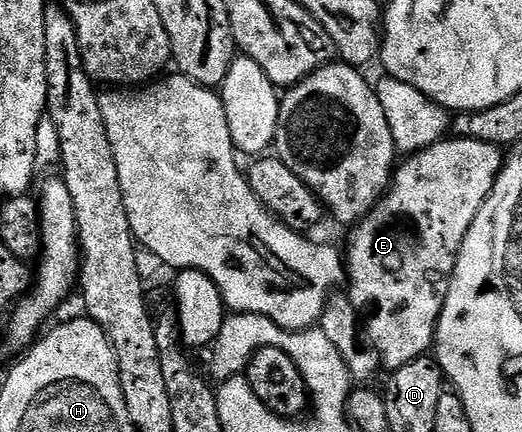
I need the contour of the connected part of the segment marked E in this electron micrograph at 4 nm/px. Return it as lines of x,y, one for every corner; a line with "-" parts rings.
450,136
426,150
409,155
403,162
406,163
395,169
392,185
381,201
353,227
350,247
344,250
344,278
348,286
350,282
348,301
360,315
365,337
374,347
381,365
385,369
387,366
390,372
431,353
462,246
482,213
483,204
494,190
494,181
504,165
504,154
494,143
476,136

